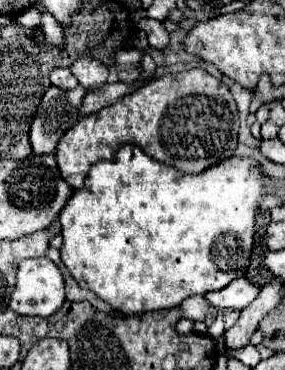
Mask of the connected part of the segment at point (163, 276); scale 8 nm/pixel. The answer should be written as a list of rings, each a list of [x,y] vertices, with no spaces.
[[[124,145],[116,157],[90,167],[84,187],[76,189],[62,209],[62,261],[80,287],[94,291],[124,315],[172,309],[186,297],[222,289],[246,273],[252,253],[254,215],[262,203],[266,183],[260,165],[250,157],[232,155],[220,165],[204,169],[204,173],[186,175],[152,161],[140,147]]]

